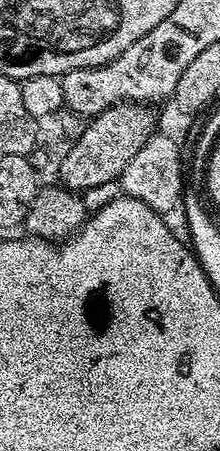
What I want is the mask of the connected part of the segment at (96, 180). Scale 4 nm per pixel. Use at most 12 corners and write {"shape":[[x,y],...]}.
{"shape":[[118,102],[88,119],[59,182],[118,181],[158,129],[154,107]]}

